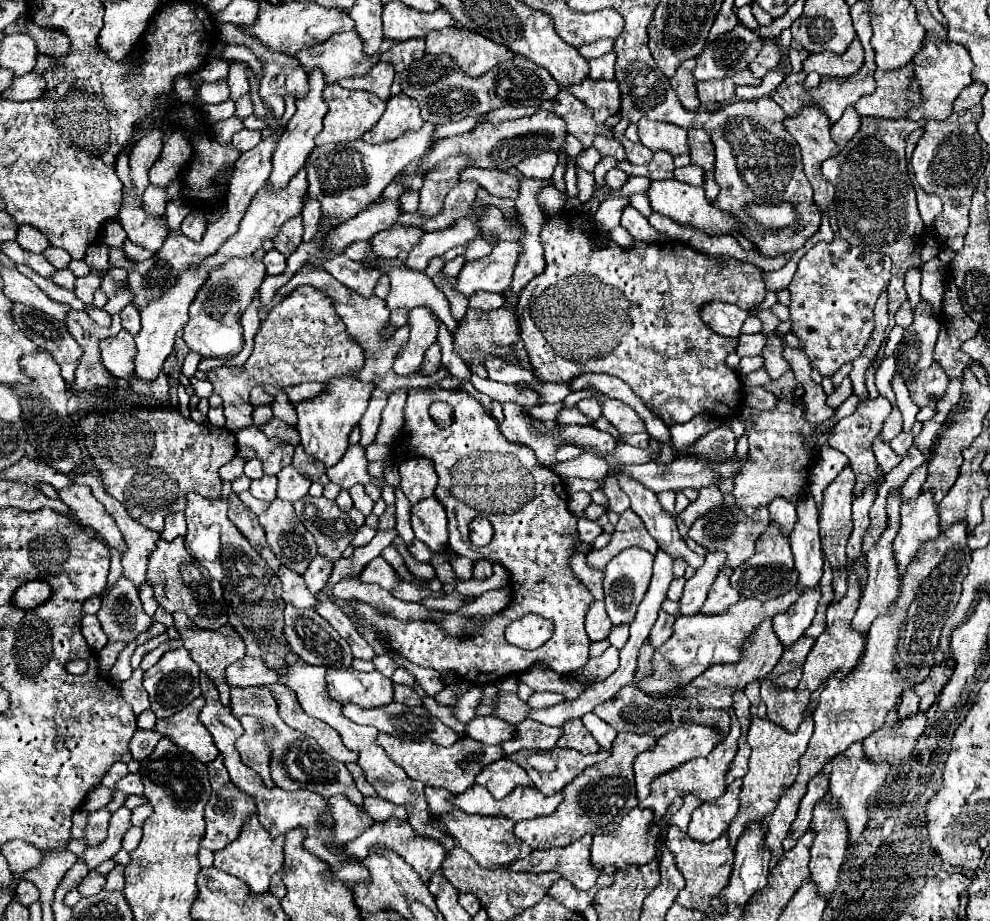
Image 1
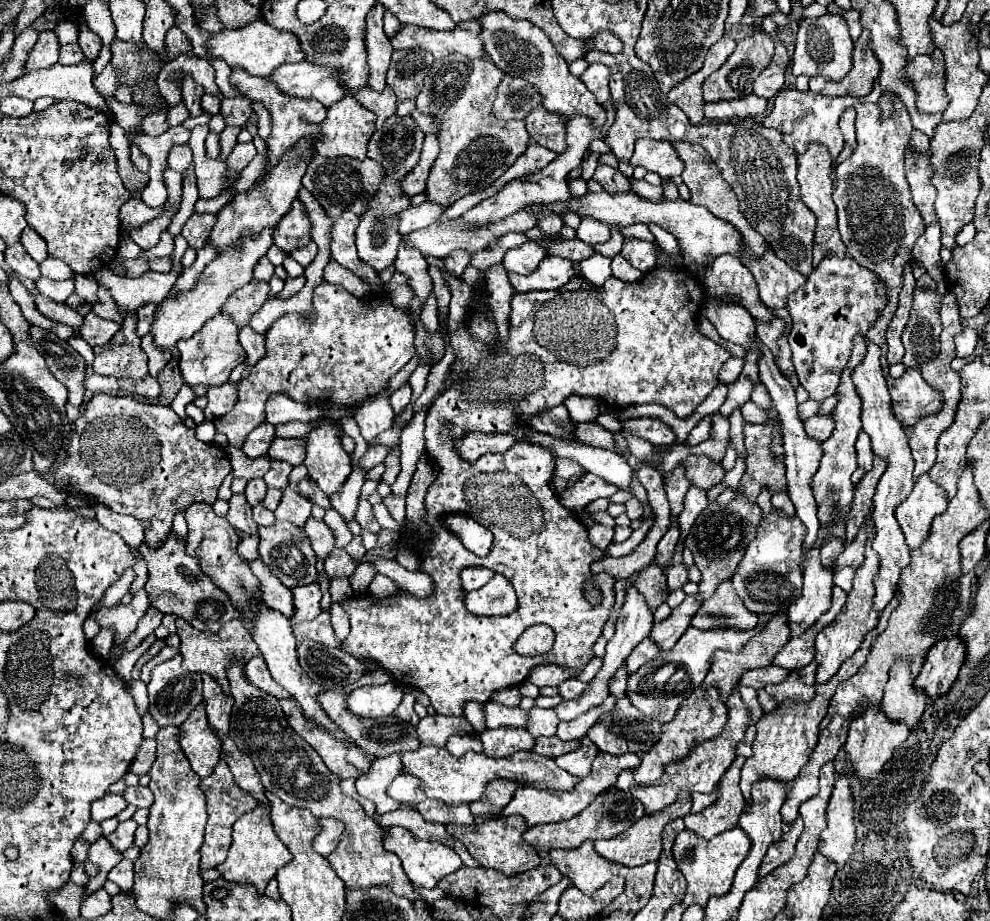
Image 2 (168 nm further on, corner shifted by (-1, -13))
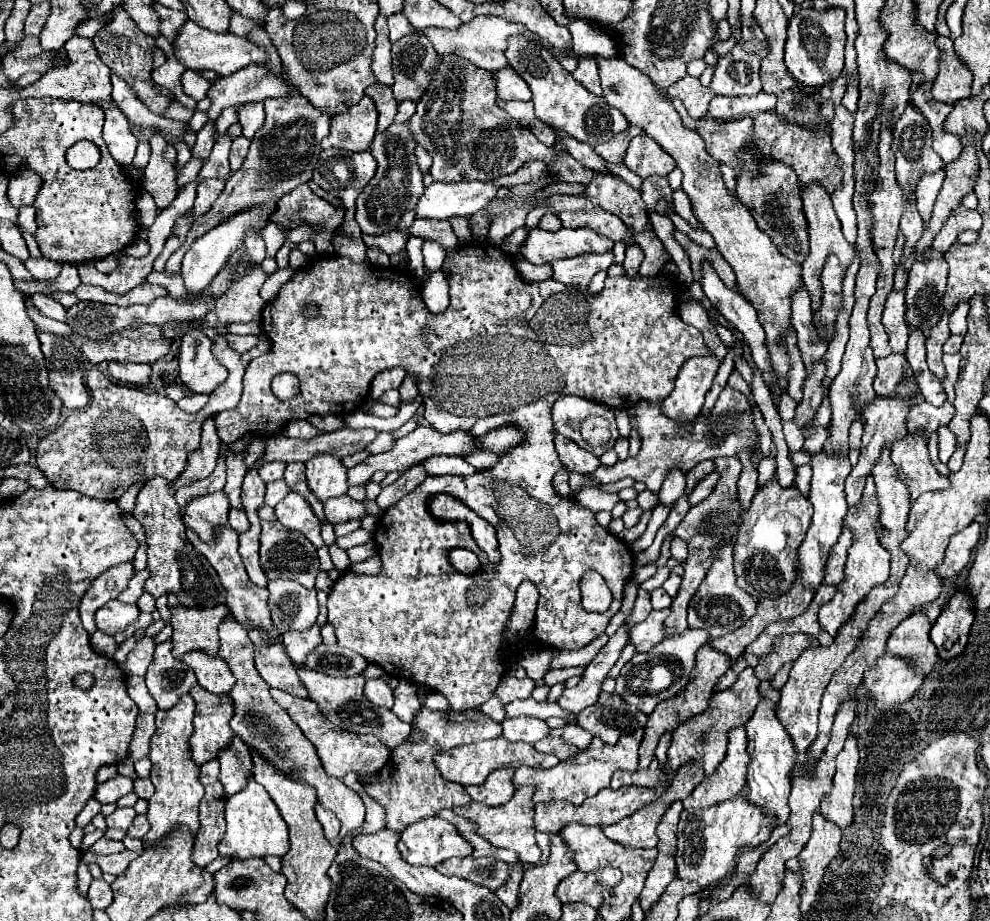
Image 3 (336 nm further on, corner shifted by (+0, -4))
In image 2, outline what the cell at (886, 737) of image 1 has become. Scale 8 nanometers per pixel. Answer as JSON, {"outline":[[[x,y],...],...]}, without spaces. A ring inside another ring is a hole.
{"outline":[[[906,661],[894,663],[890,671],[890,681],[884,687],[884,715],[896,723],[904,723],[910,729],[910,733],[914,733],[916,725],[922,719],[926,699],[926,693],[914,691],[910,683],[910,665]]]}

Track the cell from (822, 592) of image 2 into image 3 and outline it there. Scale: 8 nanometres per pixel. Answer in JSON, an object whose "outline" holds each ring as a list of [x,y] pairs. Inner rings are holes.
{"outline":[[[825,450],[815,454],[809,464],[813,468],[811,490],[809,490],[809,502],[813,504],[813,522],[811,522],[811,528],[807,530],[803,544],[801,544],[799,562],[801,562],[801,580],[805,584],[811,584],[813,588],[819,588],[821,578],[823,578],[823,570],[825,570],[825,558],[829,554],[829,548],[837,542],[841,528],[843,528],[843,518],[847,514],[843,482],[851,472],[851,464],[849,464],[847,456],[845,458],[843,456],[831,456]]]}

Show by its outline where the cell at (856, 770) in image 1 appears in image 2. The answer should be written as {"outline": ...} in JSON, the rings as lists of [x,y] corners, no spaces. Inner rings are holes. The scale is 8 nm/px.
{"outline":[[[868,707],[860,717],[856,717],[850,723],[848,739],[846,739],[846,745],[844,745],[848,765],[852,767],[854,775],[860,781],[872,781],[882,773],[884,765],[892,759],[896,747],[902,745],[906,741],[906,737],[908,737],[908,731],[902,723],[892,723],[892,721],[886,719],[886,715],[882,715],[882,709]]]}

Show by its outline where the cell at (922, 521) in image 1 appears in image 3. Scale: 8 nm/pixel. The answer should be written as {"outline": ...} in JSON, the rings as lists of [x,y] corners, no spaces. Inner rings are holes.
{"outline":[[[923,430],[909,432],[901,440],[895,440],[891,458],[899,470],[901,482],[909,486],[911,502],[915,502],[927,490],[949,488],[949,478],[941,476],[929,458],[927,438]]]}

